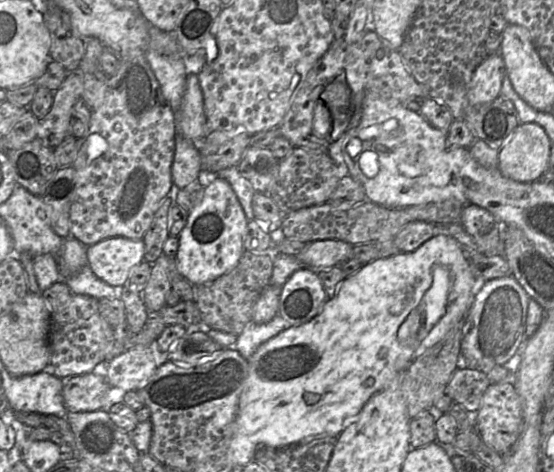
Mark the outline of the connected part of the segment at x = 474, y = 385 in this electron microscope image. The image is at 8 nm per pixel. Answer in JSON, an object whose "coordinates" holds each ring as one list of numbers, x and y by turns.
{"coordinates":[[459,367,448,383,454,401,460,403,467,411,479,409,482,396,490,384,490,380,482,371]]}

